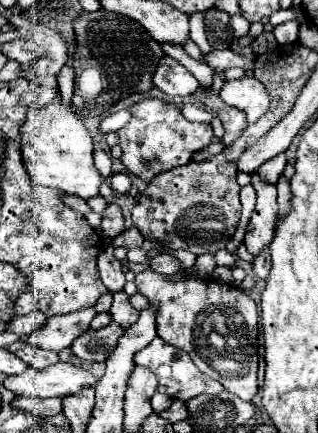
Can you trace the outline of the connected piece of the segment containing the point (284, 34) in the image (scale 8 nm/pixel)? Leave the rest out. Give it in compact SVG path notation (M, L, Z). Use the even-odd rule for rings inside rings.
M286 21L282 25L276 25L274 27L274 37L280 45L288 45L288 43L294 43L296 37L298 37L298 27L300 23L298 21Z

